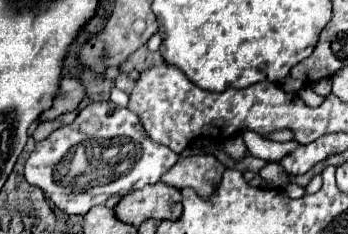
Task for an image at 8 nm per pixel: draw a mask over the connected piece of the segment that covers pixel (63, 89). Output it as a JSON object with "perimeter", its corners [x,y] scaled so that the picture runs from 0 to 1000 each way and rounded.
{"perimeter":[[[184,329],[172,355],[172,389],[155,423],[155,449],[115,491],[115,517],[144,517],[144,509],[161,509],[167,491],[184,491],[184,483],[218,466],[230,449],[230,432],[241,423],[241,397],[247,389],[241,389],[230,338]]]}

